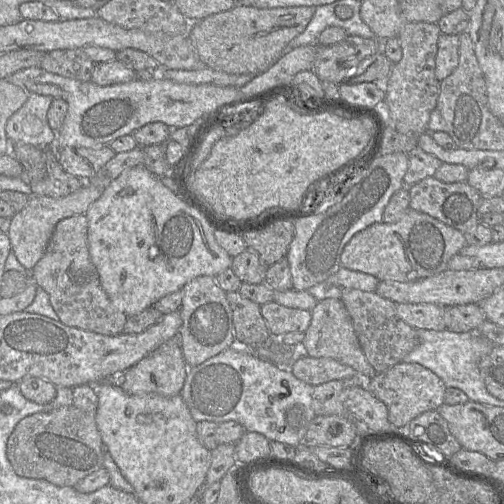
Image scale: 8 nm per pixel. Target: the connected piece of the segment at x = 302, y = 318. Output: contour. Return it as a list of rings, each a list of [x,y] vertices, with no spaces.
[[[274,301],[260,305],[260,312],[272,336],[288,332],[303,332],[311,322],[311,311],[289,308]]]

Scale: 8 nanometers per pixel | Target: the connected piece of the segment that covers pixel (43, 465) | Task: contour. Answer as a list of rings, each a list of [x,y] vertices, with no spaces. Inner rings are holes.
[[[72,404],[72,405],[60,407],[58,409],[53,409],[49,412],[37,412],[37,413],[29,415],[29,416],[23,418],[22,420],[20,420],[16,424],[12,433],[10,434],[10,436],[7,440],[7,448],[6,448],[7,458],[8,458],[9,462],[11,463],[15,473],[21,477],[32,478],[32,479],[44,479],[44,480],[46,480],[54,485],[57,485],[57,486],[73,487],[80,480],[85,478],[86,476],[103,468],[104,458],[105,458],[105,454],[107,453],[107,451],[103,444],[100,432],[97,428],[95,416],[96,416],[96,413],[90,413],[90,412],[83,411],[83,410],[75,407]]]

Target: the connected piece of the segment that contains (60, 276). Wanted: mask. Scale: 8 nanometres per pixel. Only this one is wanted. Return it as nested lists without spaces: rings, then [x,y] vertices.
[[[85,214],[60,220],[30,275],[48,293],[51,306],[61,323],[102,335],[118,335],[122,333],[128,316],[112,304],[101,287],[98,272],[89,255],[87,229]]]

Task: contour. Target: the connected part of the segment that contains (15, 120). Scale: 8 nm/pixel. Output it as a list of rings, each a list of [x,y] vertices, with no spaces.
[[[29,93],[27,101],[6,123],[6,135],[11,144],[23,142],[38,148],[56,146],[58,132],[48,122],[51,96]]]

